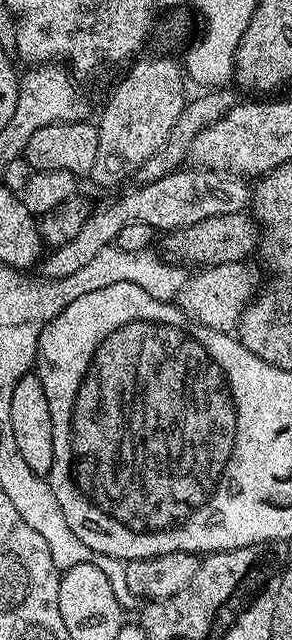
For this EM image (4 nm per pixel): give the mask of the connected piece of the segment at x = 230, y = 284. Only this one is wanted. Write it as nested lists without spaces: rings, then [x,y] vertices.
[[[247,262],[213,264],[196,271],[199,273],[188,278],[178,292],[179,308],[198,324],[209,326],[218,332],[230,333],[243,319],[243,311],[257,295],[257,283],[255,284],[255,276],[249,265]]]

